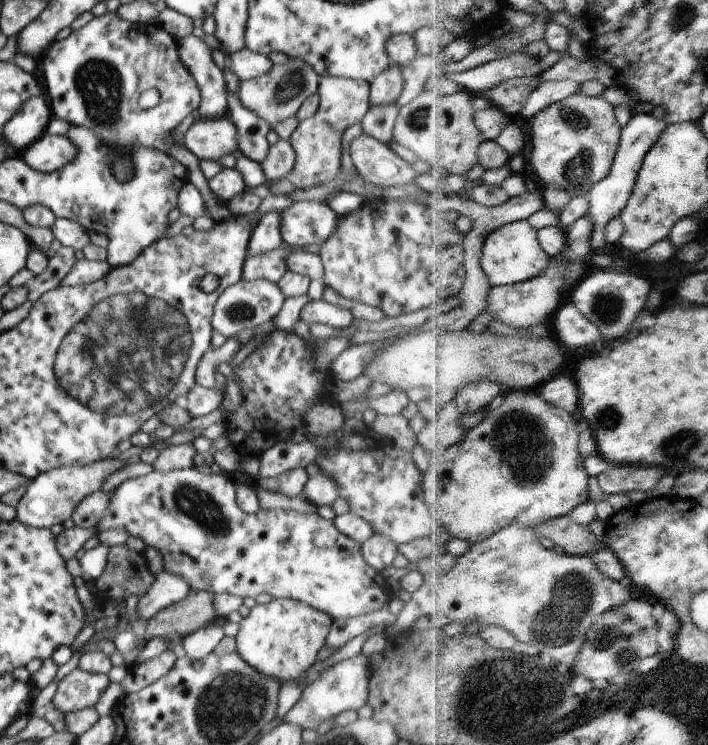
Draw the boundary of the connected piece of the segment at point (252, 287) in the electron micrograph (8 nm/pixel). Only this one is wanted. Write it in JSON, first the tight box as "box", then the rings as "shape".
{"box":[212,280,285,339],"shape":[[[268,280],[236,282],[233,286],[226,288],[221,297],[214,304],[212,327],[214,331],[220,332],[226,339],[234,337],[240,330],[258,327],[274,317],[280,312],[285,302],[284,294],[277,283]]]}

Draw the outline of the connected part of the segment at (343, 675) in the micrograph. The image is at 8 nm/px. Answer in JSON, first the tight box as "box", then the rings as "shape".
{"box":[283,654,372,729],"shape":[[[362,654],[340,660],[338,664],[322,670],[314,681],[303,686],[294,706],[285,714],[283,721],[297,724],[303,729],[318,728],[319,724],[345,710],[358,711],[368,704],[369,684],[372,676],[370,660]]]}

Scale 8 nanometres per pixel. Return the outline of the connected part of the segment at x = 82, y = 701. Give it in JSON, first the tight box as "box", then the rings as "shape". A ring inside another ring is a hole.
{"box":[52,668,109,715],"shape":[[[75,668],[59,682],[52,704],[64,715],[94,707],[109,682],[108,675]]]}

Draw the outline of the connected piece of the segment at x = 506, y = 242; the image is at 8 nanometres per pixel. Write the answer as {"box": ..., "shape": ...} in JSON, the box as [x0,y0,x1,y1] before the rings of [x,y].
{"box":[482,219,553,287],"shape":[[[527,219],[513,222],[494,231],[483,248],[482,266],[489,274],[494,287],[525,283],[547,271],[553,259],[540,242],[539,230]]]}

